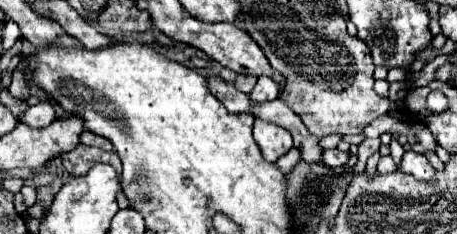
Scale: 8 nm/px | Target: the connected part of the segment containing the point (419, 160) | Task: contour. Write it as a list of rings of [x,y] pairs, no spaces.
[[[406,150],[404,158],[402,158],[402,164],[400,164],[400,170],[414,176],[420,182],[432,182],[434,174],[436,174],[436,170],[428,162],[428,158],[422,156],[422,154],[416,154],[412,150]]]

